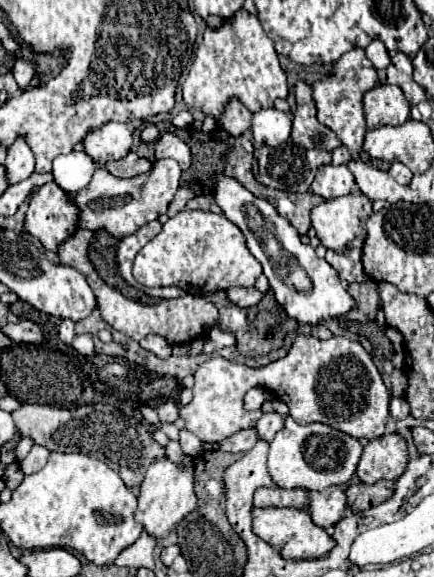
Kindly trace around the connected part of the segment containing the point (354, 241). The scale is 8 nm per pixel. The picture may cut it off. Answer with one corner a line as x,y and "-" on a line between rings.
350,193
350,195
342,195
342,197
334,197
328,199
324,203
320,203
318,207
314,207
312,211
312,227
316,229
316,235
320,239
320,243
326,249
332,251
346,251
348,245
360,245
366,237
366,219
372,213
372,201
362,195
362,193

